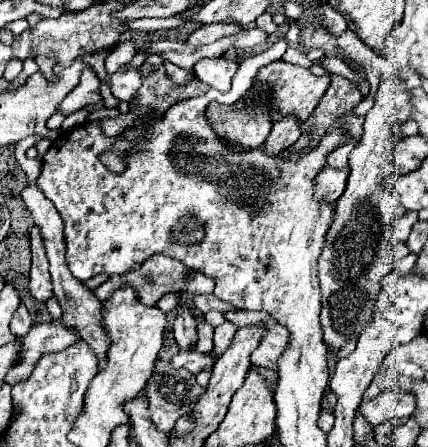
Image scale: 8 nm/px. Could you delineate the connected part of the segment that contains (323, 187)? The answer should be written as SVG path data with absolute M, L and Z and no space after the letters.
M327 165L327 171L323 171L323 175L319 175L317 183L319 183L319 195L323 195L323 191L327 191L327 195L331 195L331 205L335 207L335 201L341 197L343 187L347 181L347 169L333 169Z

